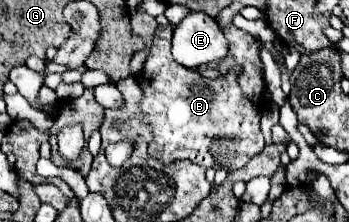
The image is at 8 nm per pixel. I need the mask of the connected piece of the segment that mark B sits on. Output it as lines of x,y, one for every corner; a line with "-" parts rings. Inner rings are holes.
171,25
157,27
143,71
137,75
137,83
143,89
141,111
145,113
147,121
153,125
153,135
155,135
155,141
149,145
149,155
165,165
177,159
189,159
197,165
205,165
205,169
213,167
215,171
225,169
231,173
235,169
241,169
251,157
261,153
265,147
265,139
259,129
259,115
261,115
259,107
255,105
255,101
249,101
249,97
241,93
241,87
237,83
237,73
241,73
241,69
233,67
221,79
205,79
197,71
185,69
183,65
175,63
175,59
171,57
171,33
173,33

